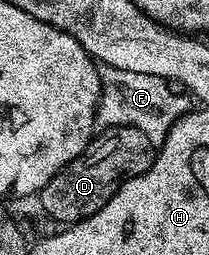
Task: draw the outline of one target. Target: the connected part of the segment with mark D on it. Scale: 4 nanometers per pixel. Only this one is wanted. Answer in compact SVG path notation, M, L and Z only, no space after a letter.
M122 125L119 128L108 128L99 131L91 139L90 145L77 158L68 162L68 166L61 168L42 187L41 192L36 197L37 203L42 203L43 210L52 219L59 220L59 225L79 224L84 218L96 214L96 210L100 210L100 206L104 206L104 202L108 202L112 198L112 194L116 194L116 190L124 181L129 180L131 176L141 174L144 170L148 170L152 166L155 155L156 149L152 142L140 130L134 129L132 126Z

